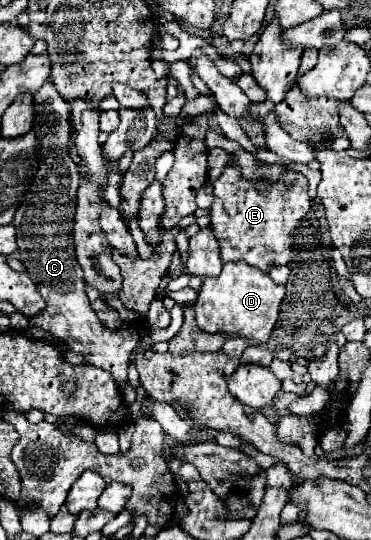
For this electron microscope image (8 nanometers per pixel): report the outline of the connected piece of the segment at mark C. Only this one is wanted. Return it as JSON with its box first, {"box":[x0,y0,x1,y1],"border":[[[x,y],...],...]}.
{"box":[16,87,140,389],"border":[[[42,87],[36,93],[36,125],[38,141],[42,143],[42,159],[38,175],[30,185],[22,205],[16,211],[16,243],[18,259],[24,263],[28,275],[36,281],[40,295],[46,301],[46,309],[30,319],[32,325],[48,329],[56,339],[62,339],[72,351],[80,353],[82,363],[102,367],[118,379],[118,389],[126,387],[126,373],[132,363],[134,347],[140,341],[140,331],[134,325],[124,325],[120,331],[106,329],[96,317],[90,301],[84,293],[84,277],[78,267],[74,243],[72,243],[72,225],[76,211],[76,191],[80,183],[78,165],[68,155],[68,141],[72,135],[70,123],[70,105],[58,95],[54,87]]]}

